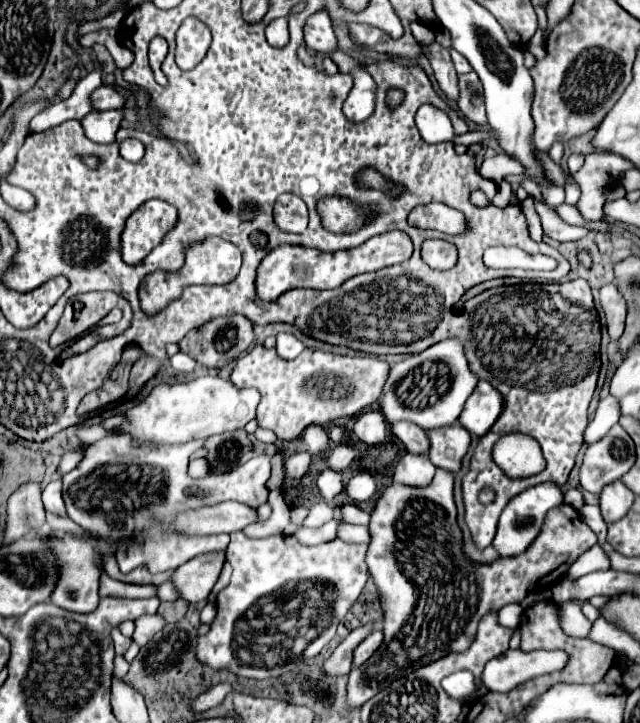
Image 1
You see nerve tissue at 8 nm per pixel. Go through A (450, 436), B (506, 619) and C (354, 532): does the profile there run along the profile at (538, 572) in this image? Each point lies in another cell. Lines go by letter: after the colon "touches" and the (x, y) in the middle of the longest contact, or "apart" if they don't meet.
A: touches (445, 469)
B: touches (507, 604)
C: touches (369, 534)

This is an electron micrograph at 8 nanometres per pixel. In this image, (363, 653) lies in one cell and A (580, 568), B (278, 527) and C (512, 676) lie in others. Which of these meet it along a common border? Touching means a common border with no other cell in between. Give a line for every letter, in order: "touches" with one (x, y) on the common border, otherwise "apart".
A: apart
B: apart
C: apart

